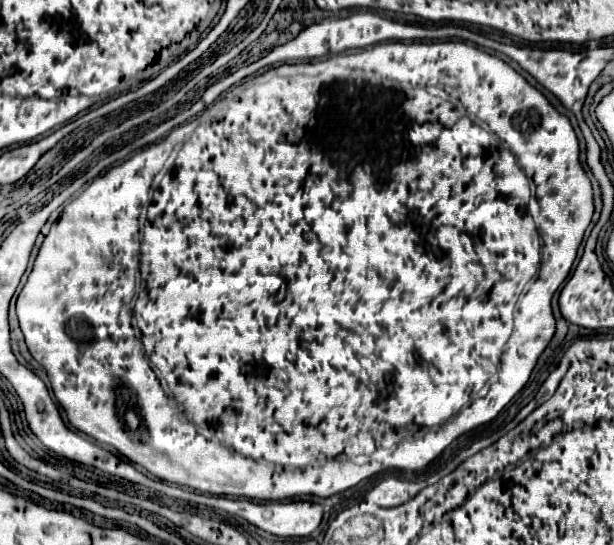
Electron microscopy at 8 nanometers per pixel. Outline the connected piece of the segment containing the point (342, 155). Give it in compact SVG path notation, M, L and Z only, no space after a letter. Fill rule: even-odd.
M390 41L390 43L378 43L372 47L354 51L354 53L346 53L346 55L338 53L338 55L332 55L322 61L284 63L284 65L272 67L260 75L248 77L242 83L238 83L234 89L224 93L224 97L220 97L214 105L206 107L192 120L176 127L168 137L160 139L158 143L152 143L150 147L128 157L124 163L110 167L102 177L94 179L76 199L72 199L68 205L64 205L60 217L52 223L52 229L44 237L44 243L38 251L36 261L34 261L32 273L28 275L28 281L18 295L16 315L20 321L20 329L24 329L26 345L30 349L32 357L40 365L44 365L48 379L50 379L50 385L52 385L52 391L54 391L54 397L64 407L68 421L78 431L94 437L96 441L100 441L104 445L112 445L124 457L138 463L148 473L156 475L158 479L164 479L164 481L176 483L176 485L184 485L184 487L192 487L192 489L196 489L200 493L208 493L208 495L232 495L232 497L248 497L248 499L260 499L260 501L280 501L280 499L292 499L298 495L330 497L330 495L342 493L348 487L358 485L362 479L368 479L372 475L379 474L380 471L397 469L416 473L418 469L426 467L432 459L436 459L456 437L460 437L462 433L466 433L482 423L492 421L512 401L512 397L528 383L532 369L538 361L538 355L542 355L542 351L548 347L548 343L552 341L552 337L556 333L556 319L554 319L552 305L550 305L552 295L568 277L572 261L576 259L576 251L582 243L584 231L592 221L592 215L594 215L592 181L586 175L584 165L580 163L580 143L578 143L578 137L574 133L570 119L566 115L558 113L556 107L544 97L544 93L538 87L530 85L506 61L502 61L500 57L490 55L490 53L486 53L466 41L438 41L438 43ZM178 143L182 143L182 147L178 151L178 161L174 159L174 167L164 175L160 187L154 191L152 203L148 205L148 191L152 187L152 181L158 175L158 171L164 167L166 159L170 157L170 153L176 149ZM146 205L148 205L146 231L144 231L144 239L140 243L138 217L140 217L142 207L146 207ZM138 271L142 273L142 291L140 291L136 305L134 305L134 311L132 311L132 297L134 297L134 289L136 289L134 275Z

